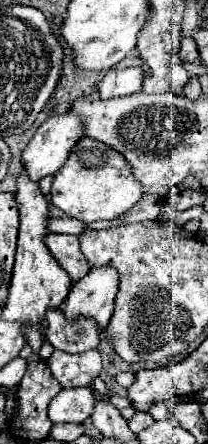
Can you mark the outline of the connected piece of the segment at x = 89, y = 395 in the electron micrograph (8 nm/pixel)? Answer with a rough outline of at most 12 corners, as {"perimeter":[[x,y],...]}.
{"perimeter":[[91,387],[61,389],[49,403],[53,423],[83,423]]}

